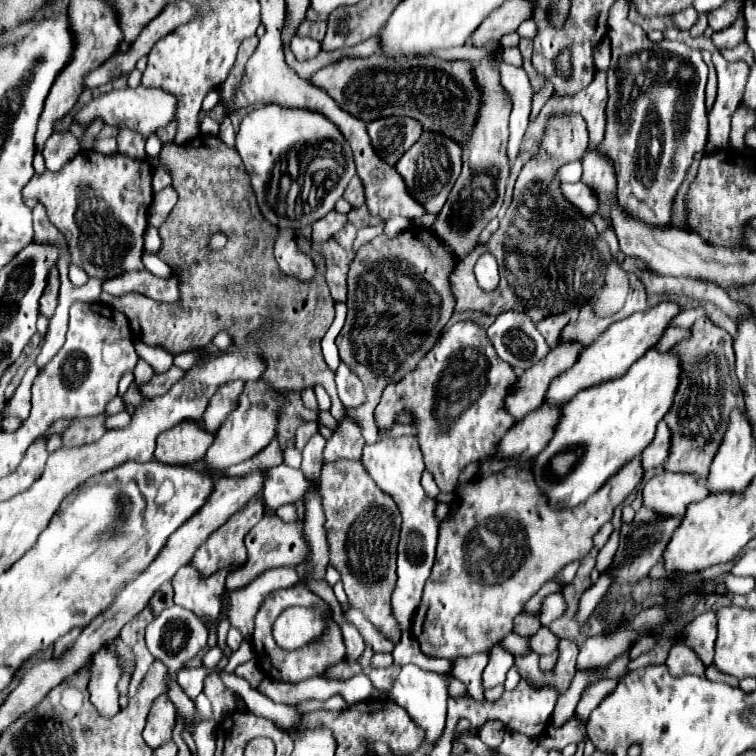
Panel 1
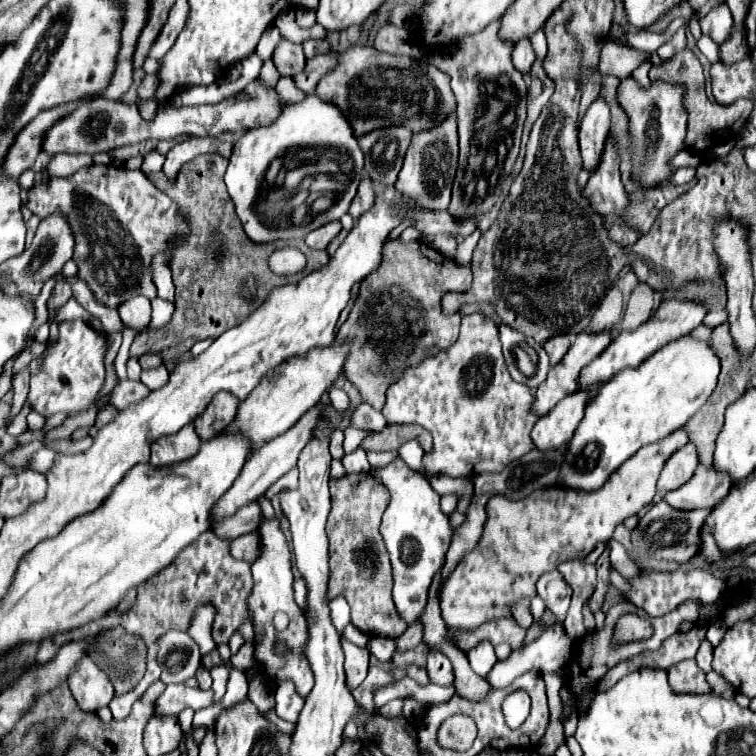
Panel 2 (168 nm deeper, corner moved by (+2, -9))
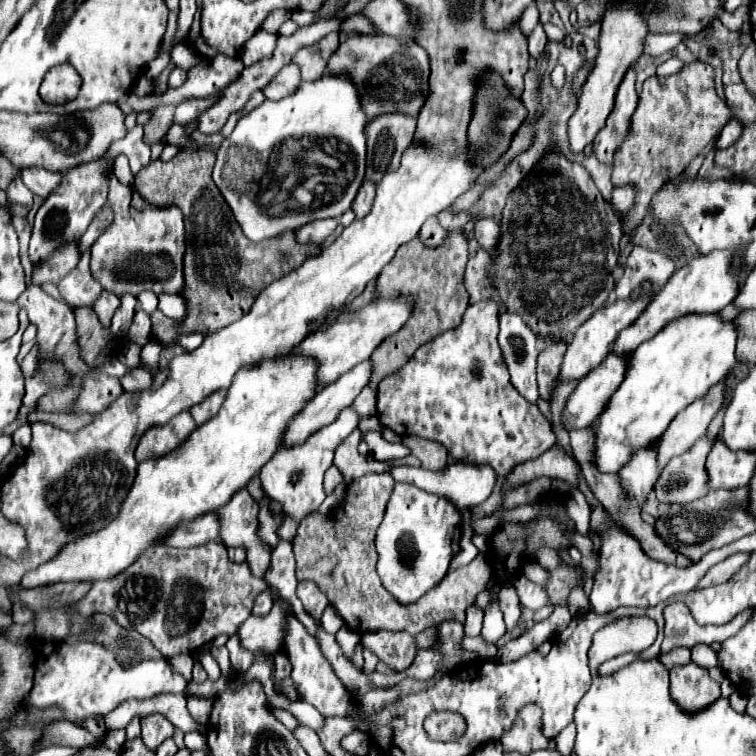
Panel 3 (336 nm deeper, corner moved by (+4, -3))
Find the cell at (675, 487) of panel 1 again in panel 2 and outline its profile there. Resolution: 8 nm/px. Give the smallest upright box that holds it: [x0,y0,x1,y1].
[665,466,731,510]

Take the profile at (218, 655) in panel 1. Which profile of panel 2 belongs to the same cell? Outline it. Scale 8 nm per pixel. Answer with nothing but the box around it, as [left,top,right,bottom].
[211,666,229,696]

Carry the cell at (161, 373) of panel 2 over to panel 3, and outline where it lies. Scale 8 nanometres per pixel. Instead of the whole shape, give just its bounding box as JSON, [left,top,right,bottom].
[121,368,153,392]

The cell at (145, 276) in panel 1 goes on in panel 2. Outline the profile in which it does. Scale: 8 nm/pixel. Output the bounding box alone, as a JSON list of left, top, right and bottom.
[117,296,151,330]

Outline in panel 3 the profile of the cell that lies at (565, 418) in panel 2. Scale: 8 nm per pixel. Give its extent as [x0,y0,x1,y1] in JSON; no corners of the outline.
[563,354,631,430]

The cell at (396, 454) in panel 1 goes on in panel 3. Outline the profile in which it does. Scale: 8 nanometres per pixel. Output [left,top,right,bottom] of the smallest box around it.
[377,482,461,604]

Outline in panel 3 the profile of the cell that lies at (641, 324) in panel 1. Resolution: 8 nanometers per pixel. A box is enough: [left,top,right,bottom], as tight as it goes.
[613,250,739,354]

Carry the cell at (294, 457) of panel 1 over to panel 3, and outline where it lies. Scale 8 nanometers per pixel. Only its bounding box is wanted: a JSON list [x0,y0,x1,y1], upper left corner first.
[263,540,317,637]

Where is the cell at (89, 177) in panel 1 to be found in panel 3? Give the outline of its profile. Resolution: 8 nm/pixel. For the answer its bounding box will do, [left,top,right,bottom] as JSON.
[91,176,185,296]

